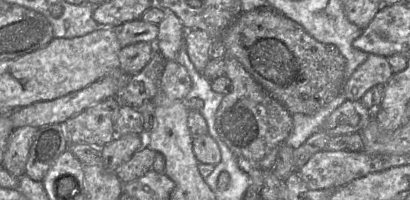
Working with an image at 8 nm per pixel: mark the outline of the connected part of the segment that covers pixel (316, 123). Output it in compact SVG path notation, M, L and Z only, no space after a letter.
M341 93L333 101L312 115L292 115L293 128L283 144L295 150L299 148L310 136L321 129L327 117L346 100L344 93Z

